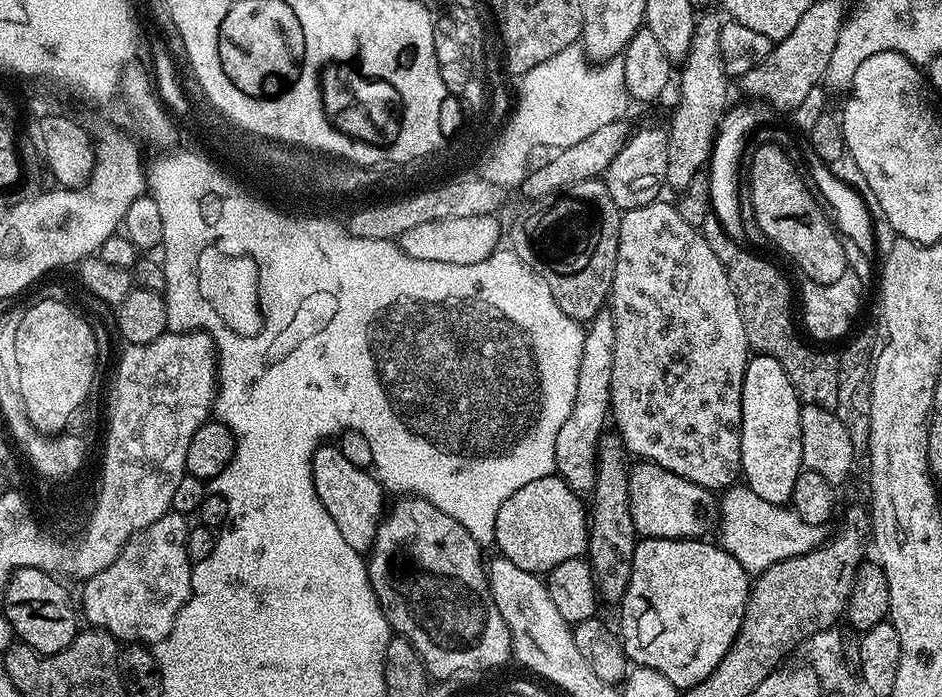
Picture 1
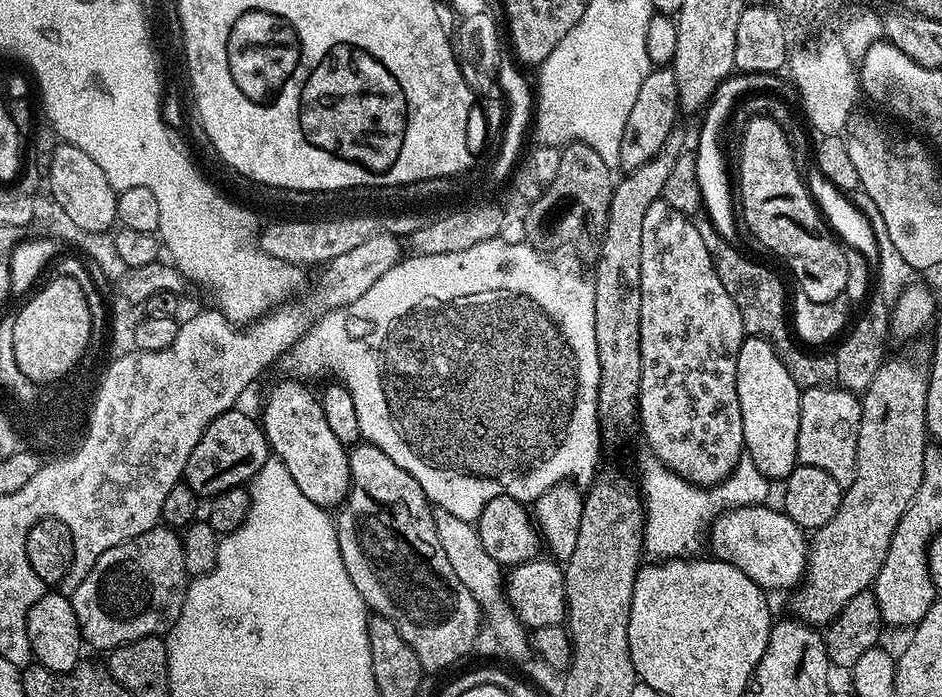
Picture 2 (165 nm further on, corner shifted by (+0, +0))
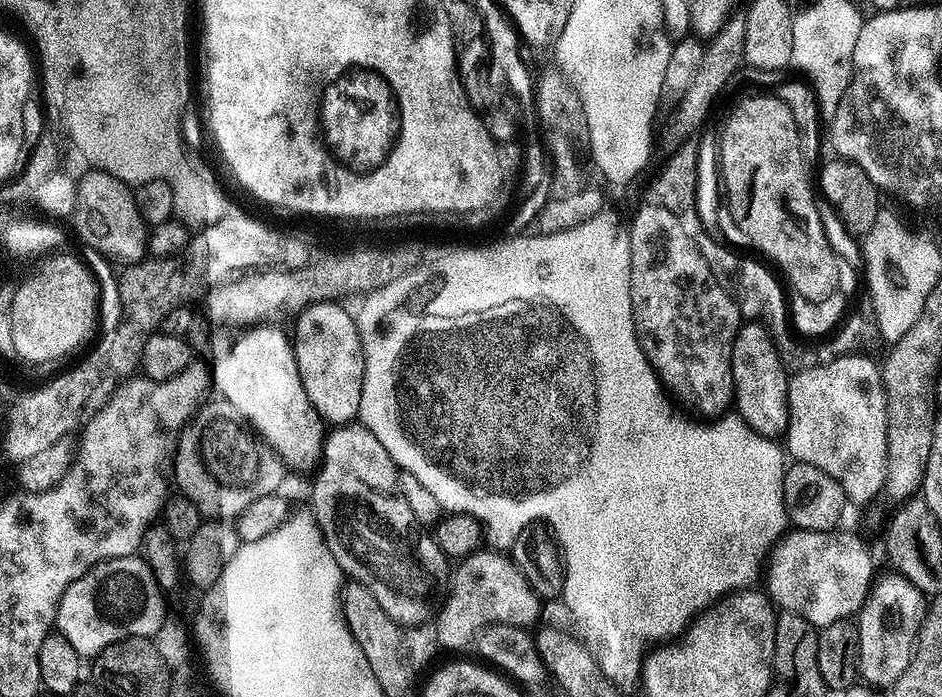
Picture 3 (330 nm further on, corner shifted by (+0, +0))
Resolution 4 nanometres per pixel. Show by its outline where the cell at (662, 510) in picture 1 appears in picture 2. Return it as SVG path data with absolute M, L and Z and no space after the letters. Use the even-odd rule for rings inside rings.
M747 504L744 508L730 508L720 513L710 525L711 555L742 570L742 574L746 574L746 578L753 580L760 588L792 590L804 578L810 540L805 529L799 528L779 507L768 507Z

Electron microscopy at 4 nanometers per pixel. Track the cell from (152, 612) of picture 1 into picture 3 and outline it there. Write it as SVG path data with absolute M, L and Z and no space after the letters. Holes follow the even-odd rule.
M139 555L104 560L67 588L56 611L55 627L82 658L94 658L106 646L126 637L152 638L162 626L168 611L167 599L160 584L161 581L154 574L151 565Z

